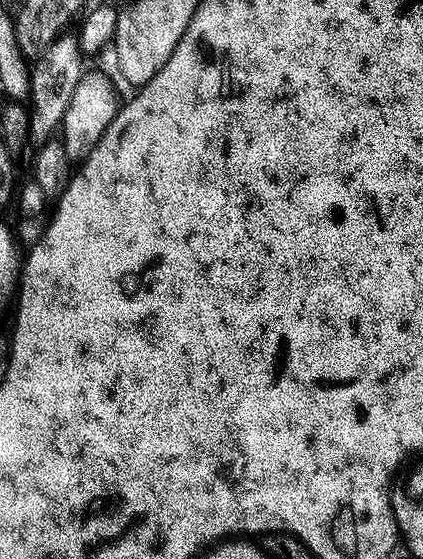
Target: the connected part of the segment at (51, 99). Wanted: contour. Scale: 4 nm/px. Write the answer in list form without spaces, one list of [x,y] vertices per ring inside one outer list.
[[[63,33],[55,38],[54,43],[36,60],[32,66],[30,102],[33,107],[30,110],[31,141],[40,145],[50,140],[63,122],[65,111],[68,109],[69,100],[76,91],[77,83],[83,78],[85,55],[81,52],[78,36],[71,33]]]

